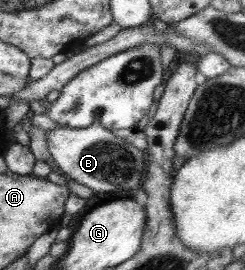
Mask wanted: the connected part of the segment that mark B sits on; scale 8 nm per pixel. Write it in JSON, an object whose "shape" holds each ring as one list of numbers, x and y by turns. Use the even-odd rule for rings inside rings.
{"shape":[[98,123,83,129,59,127,45,133,47,149,55,165,74,182,89,188,93,194,138,189,146,176,146,154,127,141,117,137]]}

